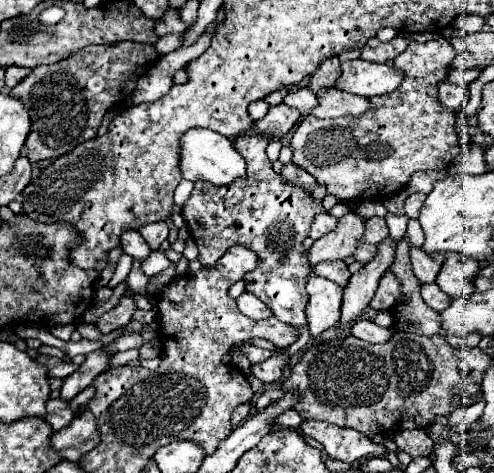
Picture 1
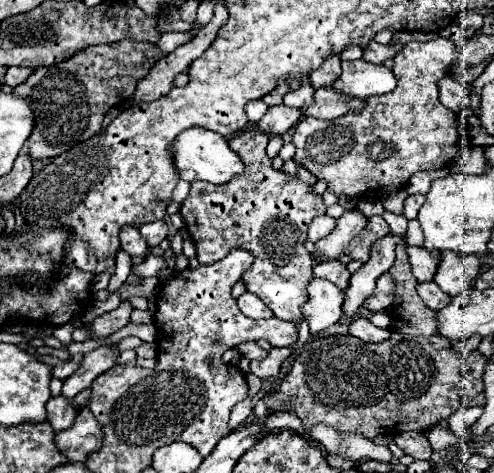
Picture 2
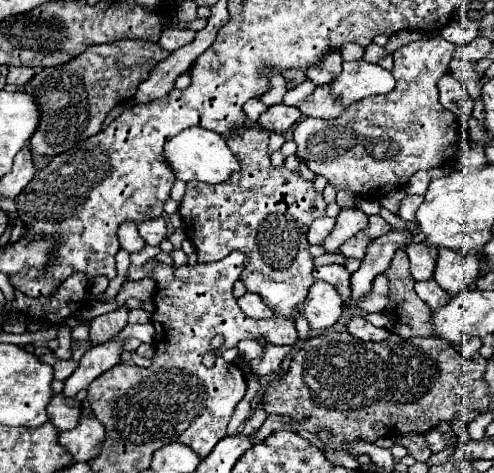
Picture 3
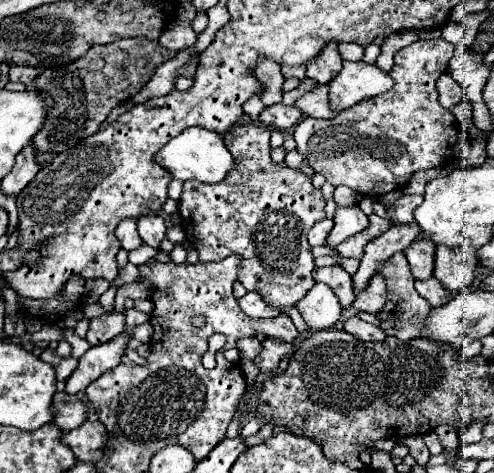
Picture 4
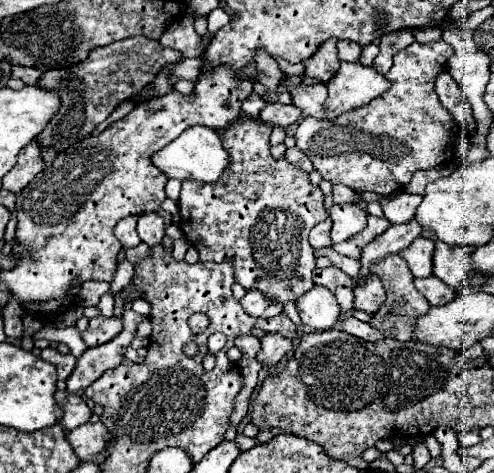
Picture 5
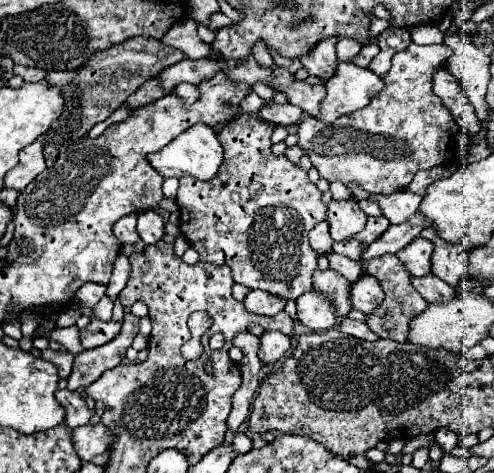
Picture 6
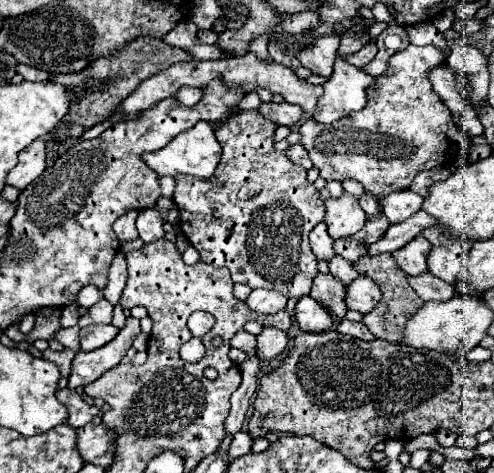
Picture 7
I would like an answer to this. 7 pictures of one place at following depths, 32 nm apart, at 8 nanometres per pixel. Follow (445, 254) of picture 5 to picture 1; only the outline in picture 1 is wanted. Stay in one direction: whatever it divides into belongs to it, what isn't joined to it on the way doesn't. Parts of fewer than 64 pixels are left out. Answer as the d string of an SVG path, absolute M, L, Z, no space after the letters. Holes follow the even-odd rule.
M448 252L444 266L442 266L440 274L436 276L438 278L436 282L442 288L442 292L446 292L452 298L470 296L476 290L476 286L474 286L476 274L478 274L476 260L472 260L470 256L458 254L458 252Z

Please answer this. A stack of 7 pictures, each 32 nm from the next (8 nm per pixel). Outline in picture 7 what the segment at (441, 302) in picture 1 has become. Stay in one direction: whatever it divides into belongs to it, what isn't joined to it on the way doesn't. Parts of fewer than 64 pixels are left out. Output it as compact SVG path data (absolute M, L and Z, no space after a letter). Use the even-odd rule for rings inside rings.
M430 272L420 274L420 276L408 276L408 282L424 302L446 302L456 296L454 286L432 276Z

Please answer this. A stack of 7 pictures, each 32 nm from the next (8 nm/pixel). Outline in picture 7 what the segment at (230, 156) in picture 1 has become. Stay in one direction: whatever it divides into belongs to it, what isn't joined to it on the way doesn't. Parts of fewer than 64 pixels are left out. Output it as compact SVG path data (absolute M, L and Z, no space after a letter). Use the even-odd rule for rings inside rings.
M198 122L196 126L192 126L186 132L180 132L168 146L164 146L158 152L150 152L144 154L142 160L160 176L178 176L178 174L190 174L202 180L208 180L214 176L216 166L220 164L220 156L222 156L222 148L214 136L214 128L208 122Z

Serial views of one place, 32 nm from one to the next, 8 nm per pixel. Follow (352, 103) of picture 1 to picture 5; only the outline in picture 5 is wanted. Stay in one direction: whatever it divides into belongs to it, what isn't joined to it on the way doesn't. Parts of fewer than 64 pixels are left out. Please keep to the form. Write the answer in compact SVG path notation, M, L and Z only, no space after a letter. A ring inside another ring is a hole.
M298 84L292 92L292 104L302 110L306 116L314 118L326 118L328 114L324 112L324 100L326 100L326 84L314 84L314 86L302 86Z

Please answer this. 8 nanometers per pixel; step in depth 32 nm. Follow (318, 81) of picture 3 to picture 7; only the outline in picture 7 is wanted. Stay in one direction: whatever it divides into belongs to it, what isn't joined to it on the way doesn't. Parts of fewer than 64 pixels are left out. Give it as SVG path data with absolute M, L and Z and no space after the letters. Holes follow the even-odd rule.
M338 34L318 38L314 44L306 46L302 52L298 52L296 58L298 58L298 60L302 62L302 66L308 68L312 74L330 78L330 74L332 74L332 70L334 70L334 60L336 60L338 42L340 42L340 36L338 36Z

